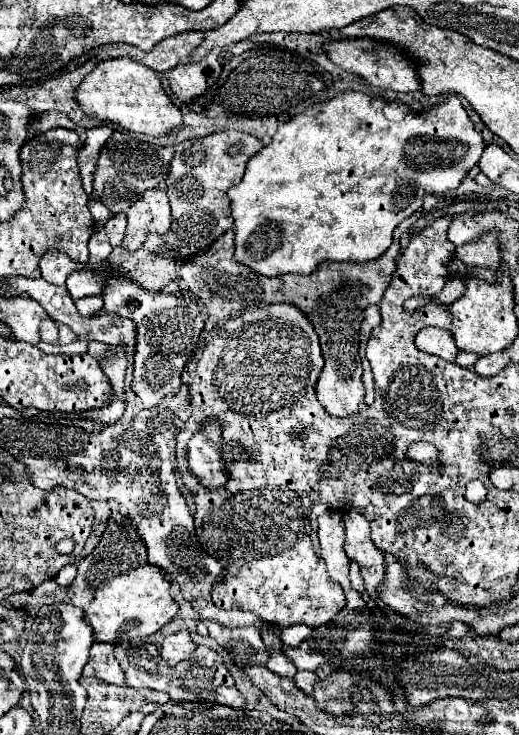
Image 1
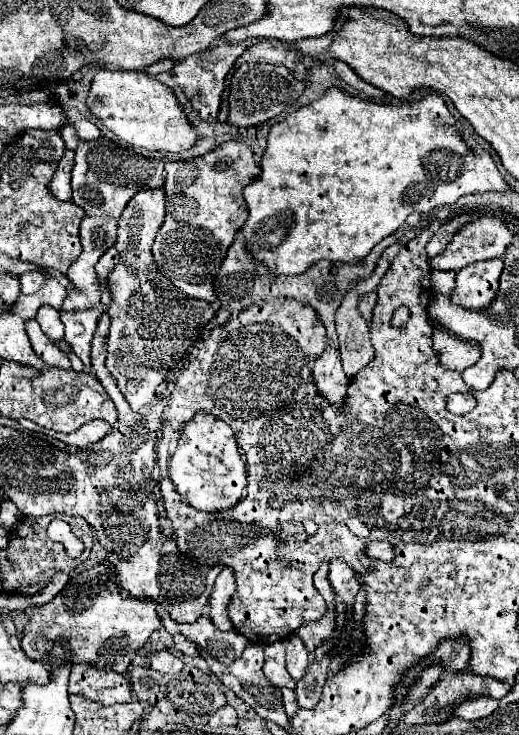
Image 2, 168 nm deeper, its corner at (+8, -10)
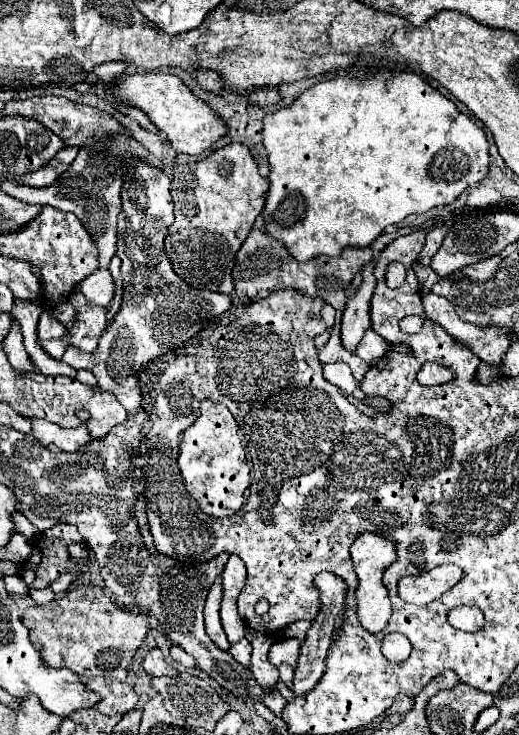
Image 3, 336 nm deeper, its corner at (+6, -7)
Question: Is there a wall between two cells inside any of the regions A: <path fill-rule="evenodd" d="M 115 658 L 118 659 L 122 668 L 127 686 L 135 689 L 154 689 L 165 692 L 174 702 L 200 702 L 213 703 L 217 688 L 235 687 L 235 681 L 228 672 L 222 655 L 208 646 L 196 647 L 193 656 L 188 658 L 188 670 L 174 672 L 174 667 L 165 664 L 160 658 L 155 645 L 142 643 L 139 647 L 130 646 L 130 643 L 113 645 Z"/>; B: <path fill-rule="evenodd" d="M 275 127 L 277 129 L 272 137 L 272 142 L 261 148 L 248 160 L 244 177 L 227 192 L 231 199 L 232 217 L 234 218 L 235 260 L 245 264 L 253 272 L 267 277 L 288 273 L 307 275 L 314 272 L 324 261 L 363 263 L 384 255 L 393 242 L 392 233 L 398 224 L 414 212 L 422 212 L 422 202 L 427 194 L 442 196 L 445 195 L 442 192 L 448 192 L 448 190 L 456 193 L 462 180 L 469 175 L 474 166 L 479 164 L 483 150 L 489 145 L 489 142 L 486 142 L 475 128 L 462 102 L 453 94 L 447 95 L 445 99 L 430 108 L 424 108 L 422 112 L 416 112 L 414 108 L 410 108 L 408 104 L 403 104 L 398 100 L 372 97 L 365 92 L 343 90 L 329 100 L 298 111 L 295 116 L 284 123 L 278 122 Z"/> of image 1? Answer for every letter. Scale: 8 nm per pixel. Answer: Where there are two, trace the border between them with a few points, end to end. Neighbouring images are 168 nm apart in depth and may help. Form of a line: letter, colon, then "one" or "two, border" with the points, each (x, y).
A: one
B: one

